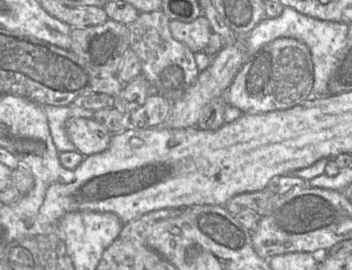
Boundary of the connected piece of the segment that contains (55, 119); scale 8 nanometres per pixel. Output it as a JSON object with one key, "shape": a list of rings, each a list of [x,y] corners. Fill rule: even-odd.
{"shape":[[[72,104],[68,106],[41,105],[46,114],[51,137],[59,153],[76,151],[76,147],[70,141],[66,133],[66,122],[70,118],[87,118],[94,116],[94,111],[76,107]]]}

